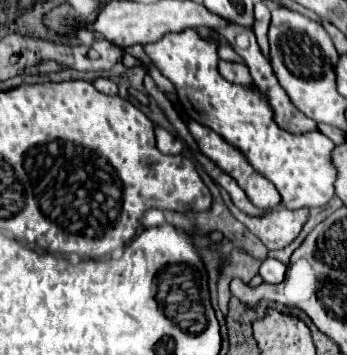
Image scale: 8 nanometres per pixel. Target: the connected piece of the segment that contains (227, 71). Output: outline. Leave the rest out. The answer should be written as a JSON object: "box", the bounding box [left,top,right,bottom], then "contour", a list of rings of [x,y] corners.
{"box":[218,60,252,84],"contour":[[[220,60],[218,70],[220,70],[220,74],[222,74],[226,80],[230,80],[230,82],[236,82],[236,84],[248,84],[248,82],[252,82],[250,72],[248,72],[248,68],[246,68],[246,64]]]}

